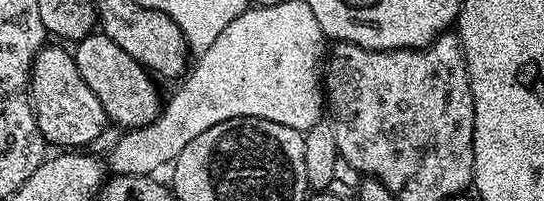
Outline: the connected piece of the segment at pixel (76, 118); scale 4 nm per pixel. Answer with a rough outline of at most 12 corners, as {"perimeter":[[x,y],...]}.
{"perimeter":[[66,45],[39,46],[31,110],[48,143],[87,148],[108,121]]}

